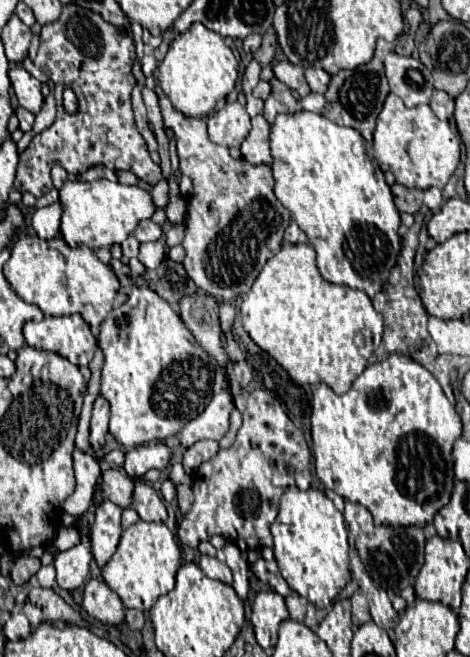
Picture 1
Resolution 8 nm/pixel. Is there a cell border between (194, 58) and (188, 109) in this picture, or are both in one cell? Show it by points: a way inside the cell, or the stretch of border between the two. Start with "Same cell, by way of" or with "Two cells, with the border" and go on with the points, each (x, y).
Same cell, by way of (192, 84)

